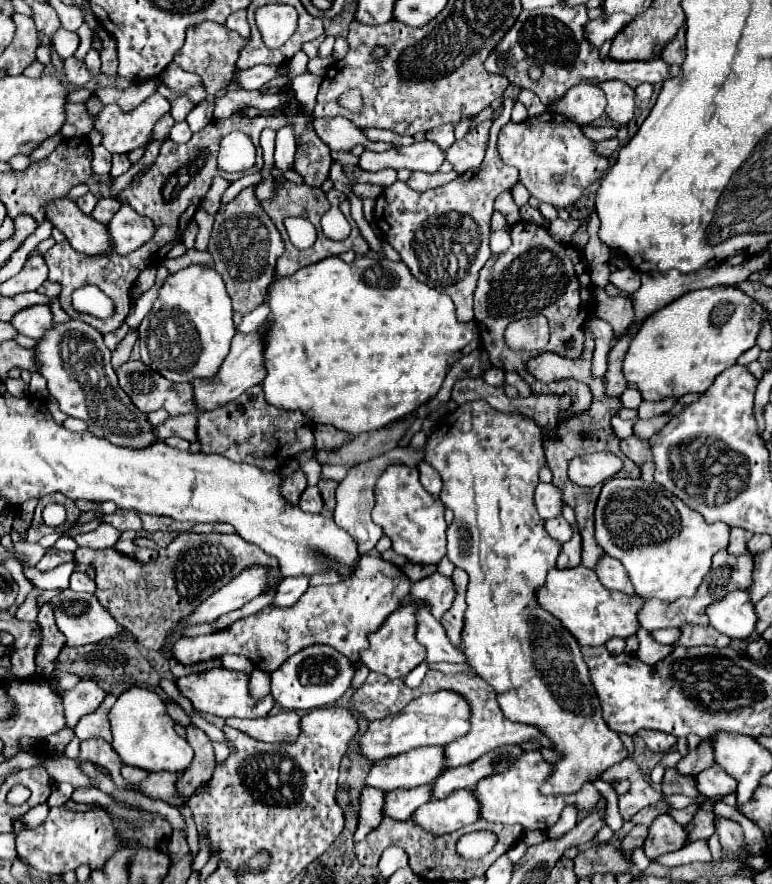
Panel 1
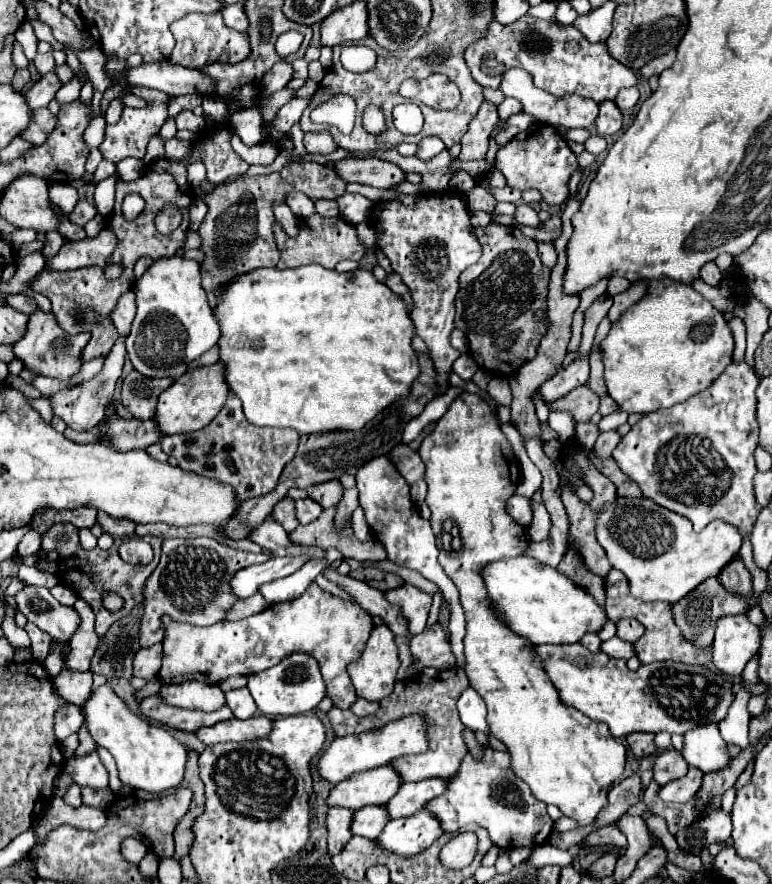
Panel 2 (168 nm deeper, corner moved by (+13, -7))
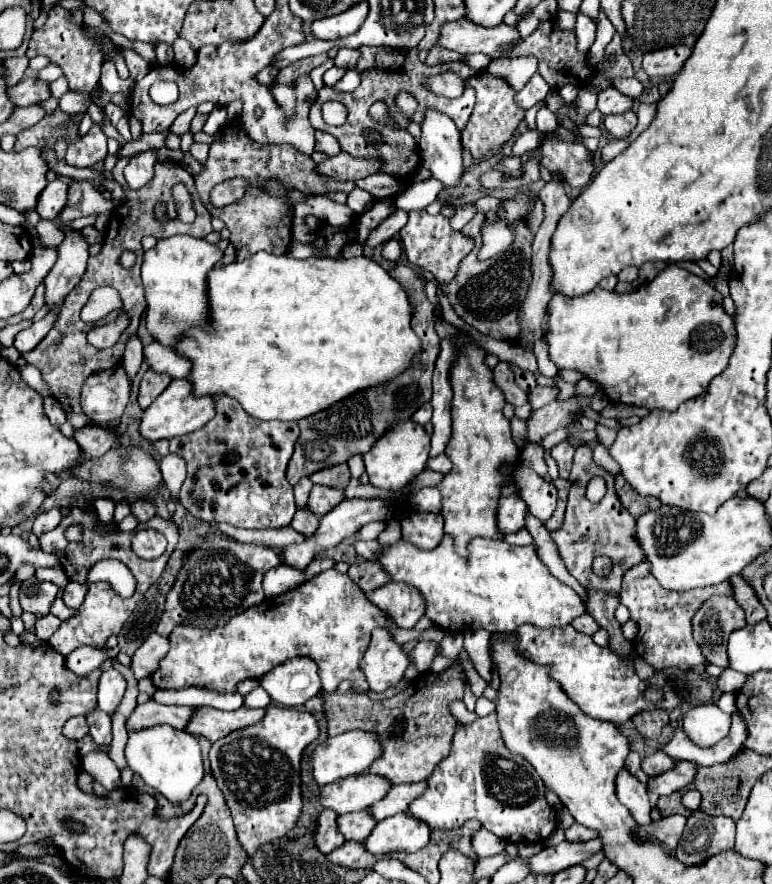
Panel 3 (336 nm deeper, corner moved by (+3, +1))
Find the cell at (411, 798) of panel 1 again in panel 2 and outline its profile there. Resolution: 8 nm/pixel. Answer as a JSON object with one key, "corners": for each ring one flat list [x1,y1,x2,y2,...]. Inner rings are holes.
{"corners":[[364,806,354,814,352,834,378,838,378,834,384,830,388,820,390,820,390,814,386,814,386,806]]}

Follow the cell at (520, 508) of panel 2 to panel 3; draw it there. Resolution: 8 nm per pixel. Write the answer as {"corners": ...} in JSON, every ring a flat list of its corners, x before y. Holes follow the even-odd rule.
{"corners":[[506,496,500,498,496,508,496,526,500,532,516,532,524,528,524,514,526,502,520,496]]}

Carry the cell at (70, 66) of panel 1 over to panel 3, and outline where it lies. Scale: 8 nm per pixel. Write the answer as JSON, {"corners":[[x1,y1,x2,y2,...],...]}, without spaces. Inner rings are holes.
{"corners":[[38,78,22,80,16,86,8,88,8,98,12,98,14,106,32,106,32,104,38,104,38,102,50,98,48,82,42,82]]}

